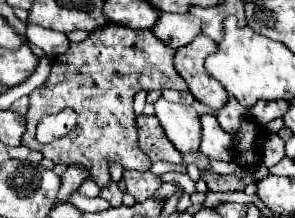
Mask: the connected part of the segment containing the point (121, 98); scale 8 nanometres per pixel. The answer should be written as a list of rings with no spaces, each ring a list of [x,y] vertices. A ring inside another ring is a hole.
[[[107,24],[95,30],[87,40],[71,44],[69,52],[56,56],[53,64],[60,66],[65,78],[53,84],[45,82],[29,94],[31,106],[27,112],[27,132],[21,144],[39,150],[55,164],[83,164],[97,186],[105,188],[111,182],[111,162],[119,162],[123,170],[149,170],[151,160],[137,146],[133,96],[137,90],[187,90],[185,80],[173,68],[175,50],[167,48],[149,30],[131,30],[127,26]],[[63,108],[71,108],[79,114],[75,132],[53,140],[51,144],[39,144],[35,128],[45,114],[57,114]]]

